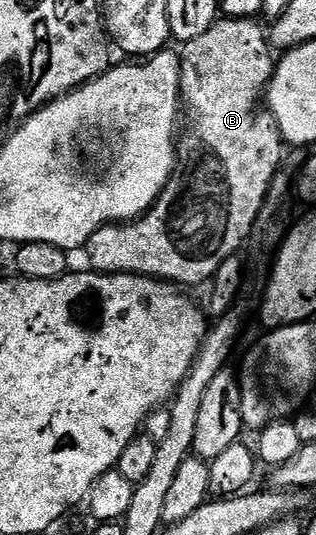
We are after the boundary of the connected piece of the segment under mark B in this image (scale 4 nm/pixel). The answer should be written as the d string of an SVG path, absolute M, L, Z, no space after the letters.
M217 19L215 24L183 45L180 57L180 99L188 104L192 128L181 135L172 177L160 197L143 216L128 222L105 224L88 239L86 253L93 272L133 272L173 286L211 281L224 259L235 256L251 237L252 227L267 201L276 173L281 171L286 141L271 112L262 110L272 71L276 69L269 33L259 19Z

